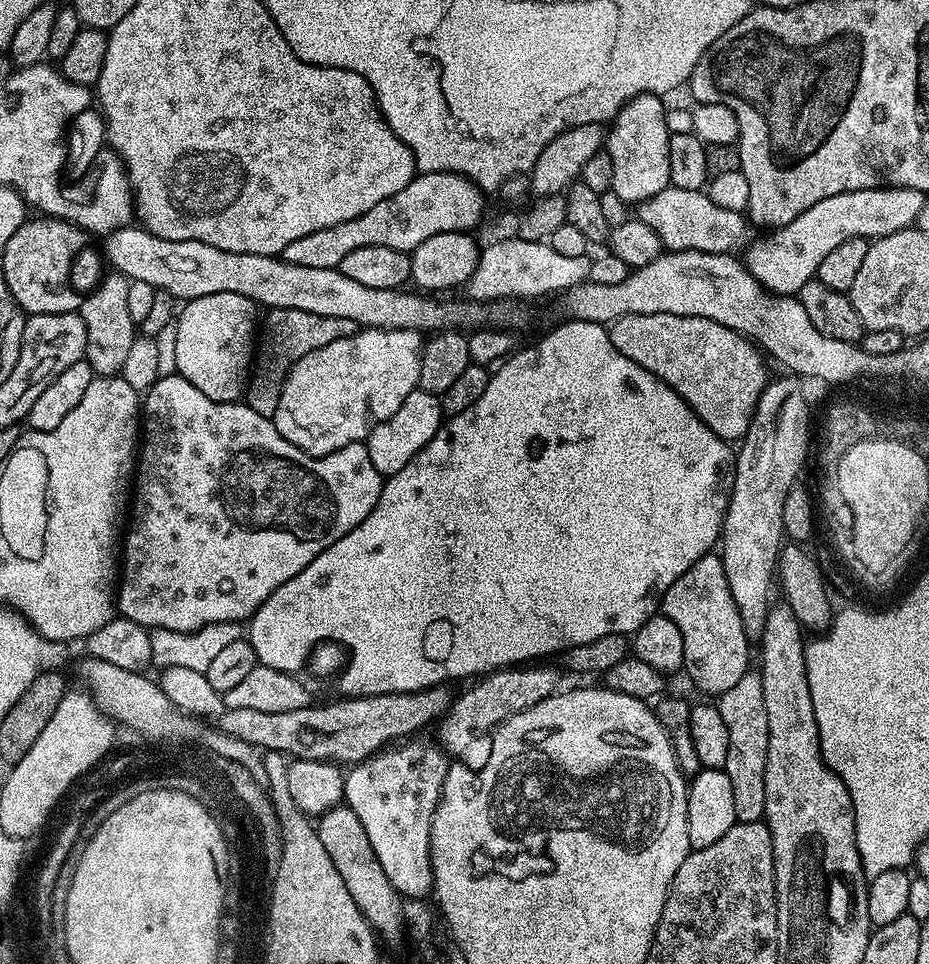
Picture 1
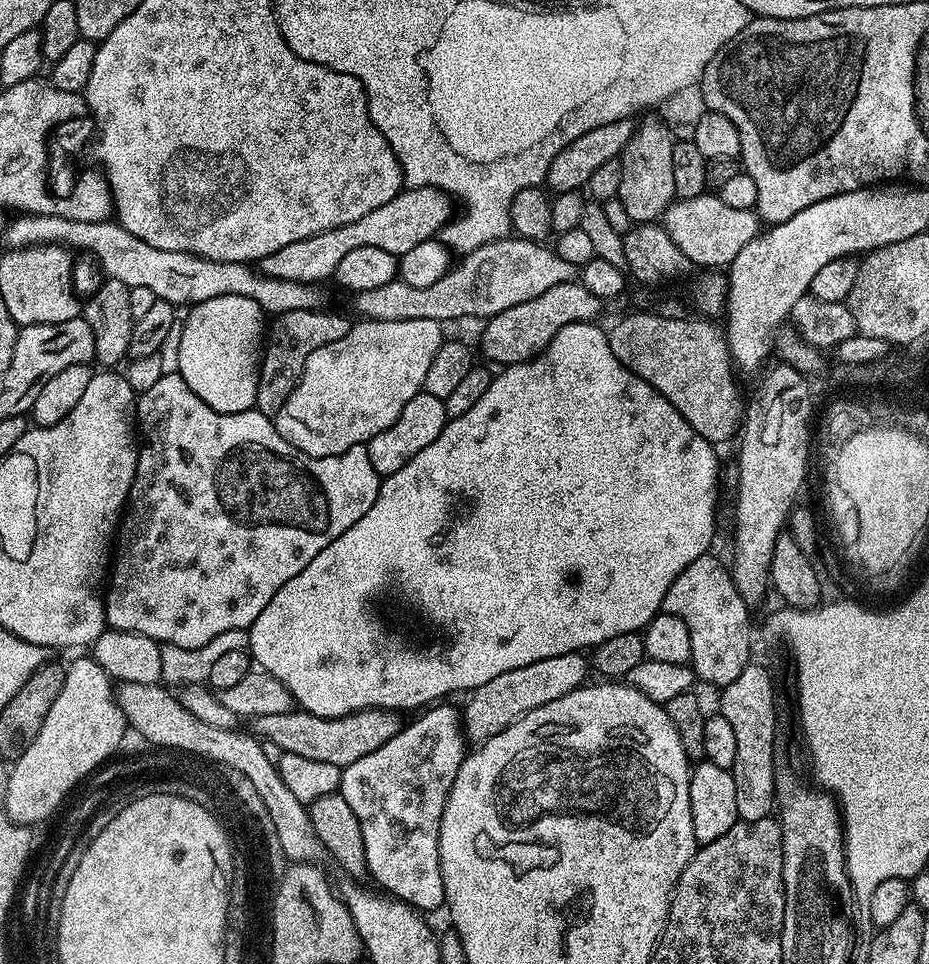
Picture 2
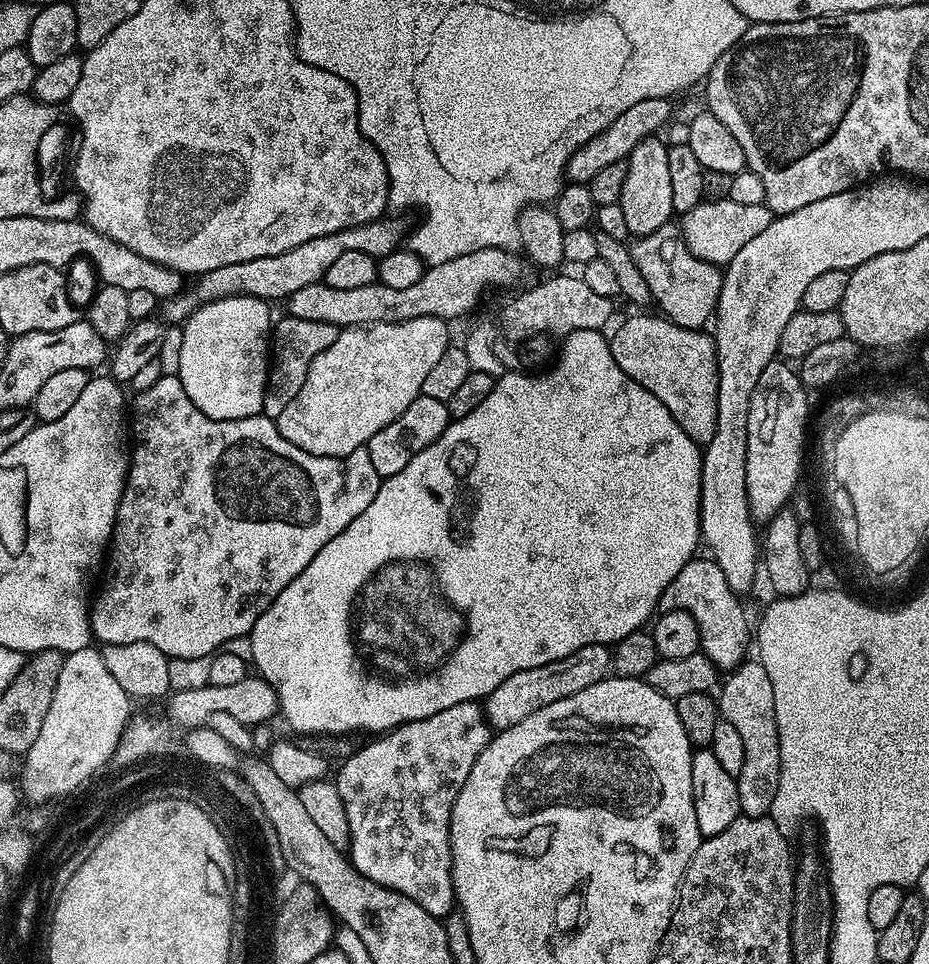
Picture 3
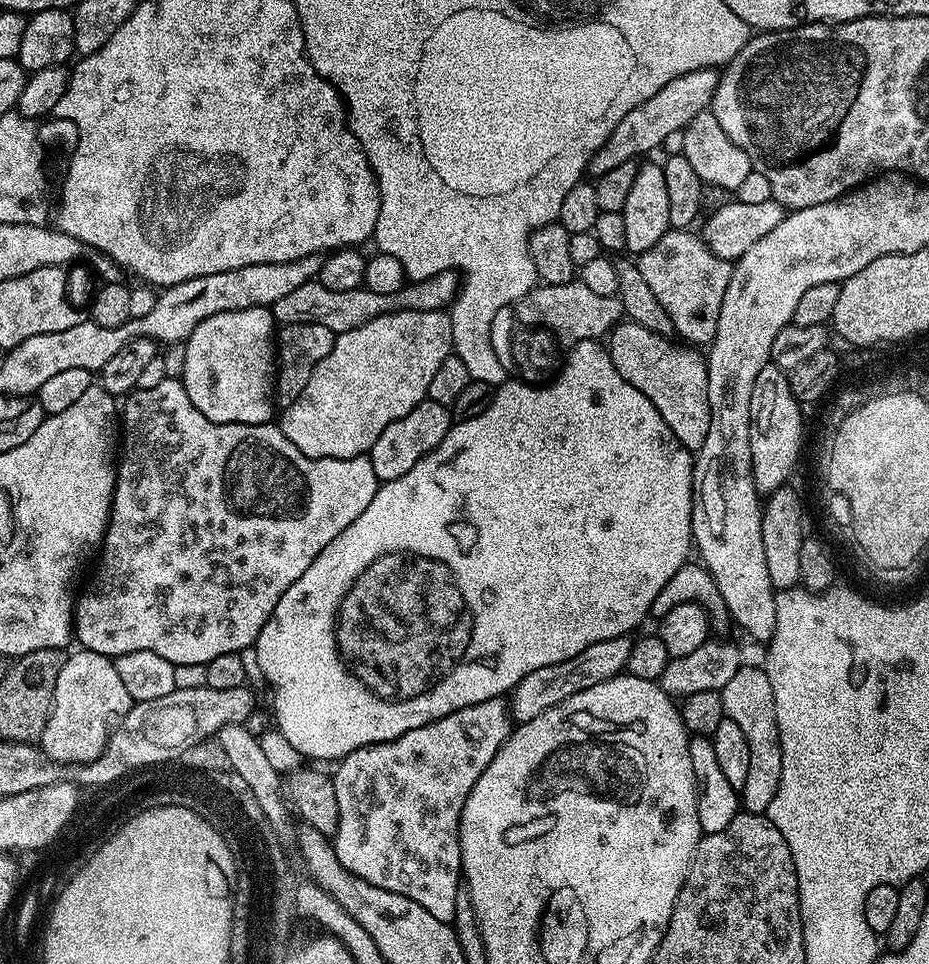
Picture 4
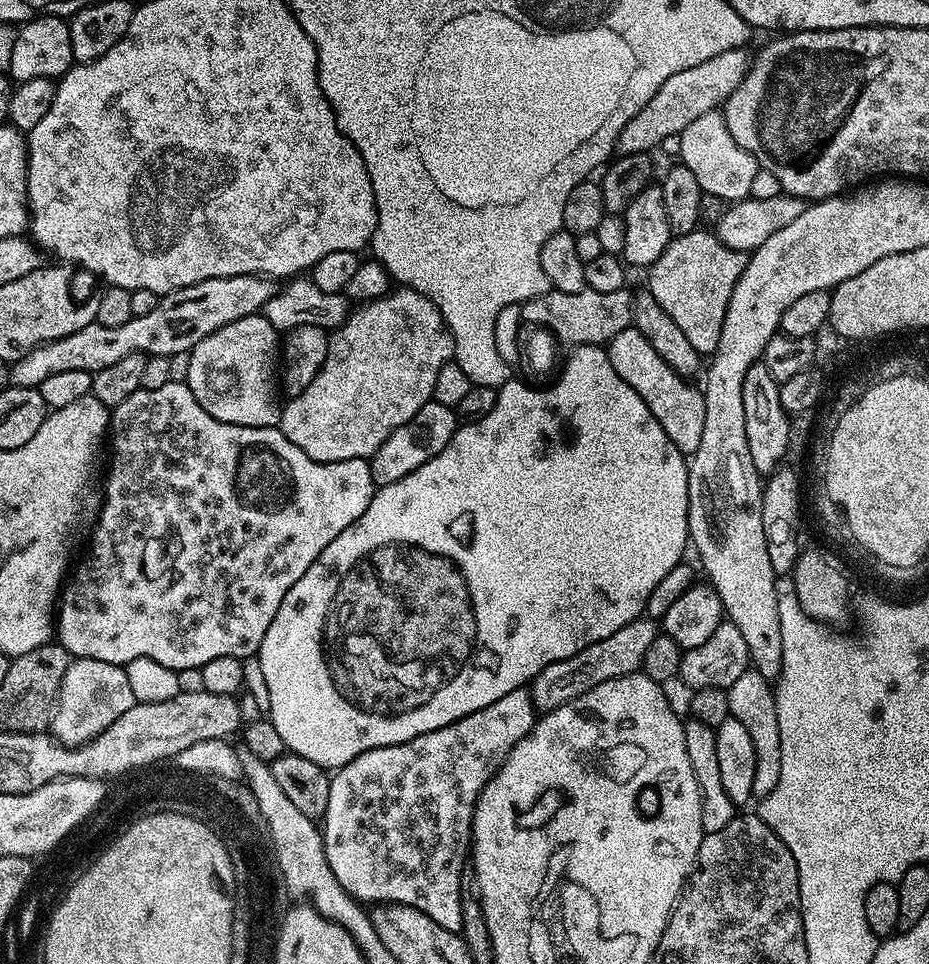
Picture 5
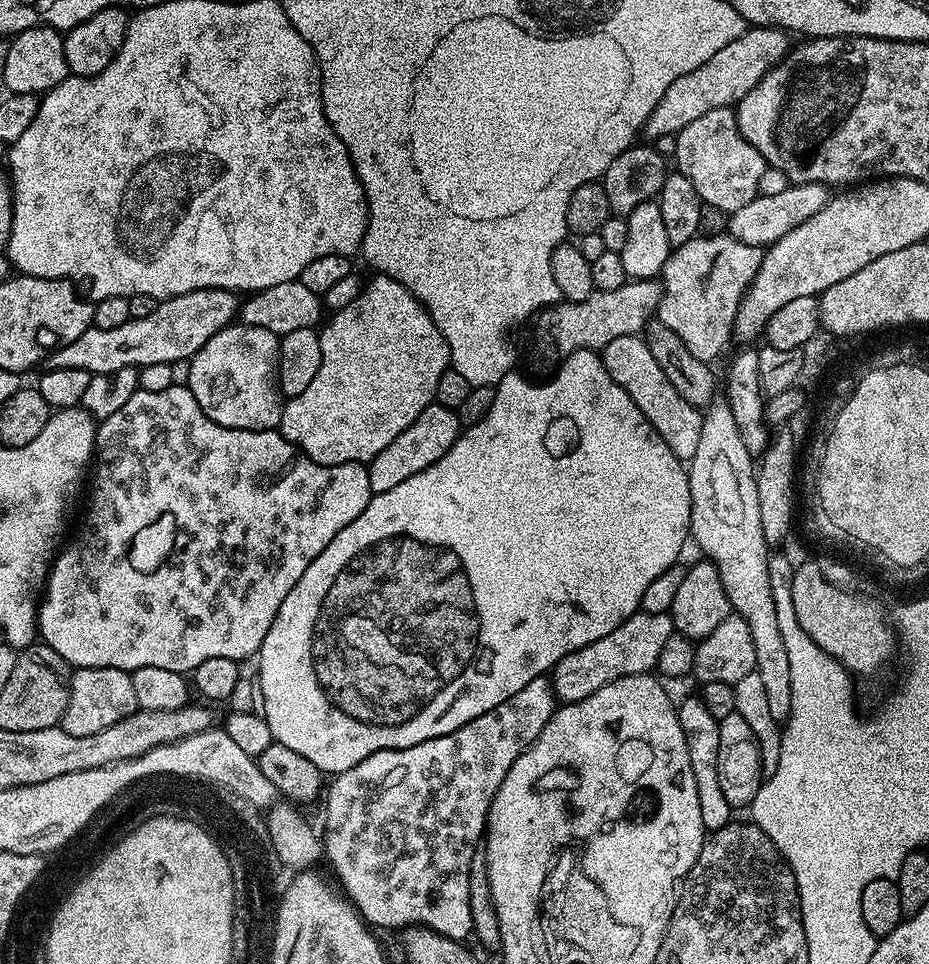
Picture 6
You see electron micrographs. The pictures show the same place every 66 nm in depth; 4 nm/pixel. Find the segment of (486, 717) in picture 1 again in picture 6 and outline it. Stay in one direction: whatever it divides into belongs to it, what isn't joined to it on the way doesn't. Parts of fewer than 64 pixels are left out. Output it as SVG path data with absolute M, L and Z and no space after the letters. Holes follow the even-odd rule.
M635 612L614 630L610 630L606 638L598 638L598 642L590 642L590 646L582 646L582 650L574 650L574 654L566 654L566 658L556 663L550 679L557 701L573 704L582 698L590 698L594 690L602 690L602 686L618 678L651 673L658 662L658 654L662 654L662 646L666 646L666 638L673 634L672 617L668 612Z

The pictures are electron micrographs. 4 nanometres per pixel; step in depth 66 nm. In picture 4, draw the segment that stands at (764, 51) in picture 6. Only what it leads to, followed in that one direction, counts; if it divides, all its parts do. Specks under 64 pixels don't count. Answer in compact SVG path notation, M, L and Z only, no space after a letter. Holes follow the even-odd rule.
M703 68L702 70L690 70L690 74L682 74L674 78L674 82L666 82L658 94L653 94L642 102L642 106L634 106L618 126L614 126L614 134L601 148L590 158L588 163L587 175L592 178L599 178L606 174L606 170L614 170L622 162L631 160L639 161L640 156L655 150L659 144L664 144L672 135L683 133L684 128L698 114L709 111L714 90L720 81L720 72L715 68Z

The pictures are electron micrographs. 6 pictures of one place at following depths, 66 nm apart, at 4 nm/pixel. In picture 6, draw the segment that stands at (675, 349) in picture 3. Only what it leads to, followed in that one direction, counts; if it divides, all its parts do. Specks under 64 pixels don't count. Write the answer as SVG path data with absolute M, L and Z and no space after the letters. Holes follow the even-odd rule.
M623 336L614 338L614 342L607 344L602 350L602 359L606 366L606 374L622 386L634 398L634 406L646 414L646 418L662 434L666 446L674 450L674 454L685 462L691 462L694 454L698 454L698 441L702 435L704 417L701 409L696 408L674 386L670 386L670 378L662 374L662 366L658 366L654 354L650 354L650 346L639 336Z

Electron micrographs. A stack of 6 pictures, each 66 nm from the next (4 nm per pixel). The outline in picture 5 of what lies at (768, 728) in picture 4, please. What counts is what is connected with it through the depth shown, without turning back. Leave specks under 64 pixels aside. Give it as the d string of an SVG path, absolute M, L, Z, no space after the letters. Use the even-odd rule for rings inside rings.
M755 670L744 672L733 685L727 688L730 716L738 718L754 741L754 790L753 797L763 798L778 786L782 771L782 734L778 734L778 710L773 685Z

